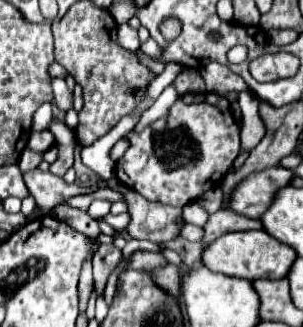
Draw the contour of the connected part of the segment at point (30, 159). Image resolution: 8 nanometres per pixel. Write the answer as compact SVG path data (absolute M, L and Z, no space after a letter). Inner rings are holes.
M25 147L19 161L17 161L17 165L25 173L25 171L31 171L31 169L37 169L41 161L43 161L43 153L33 153L33 149Z

